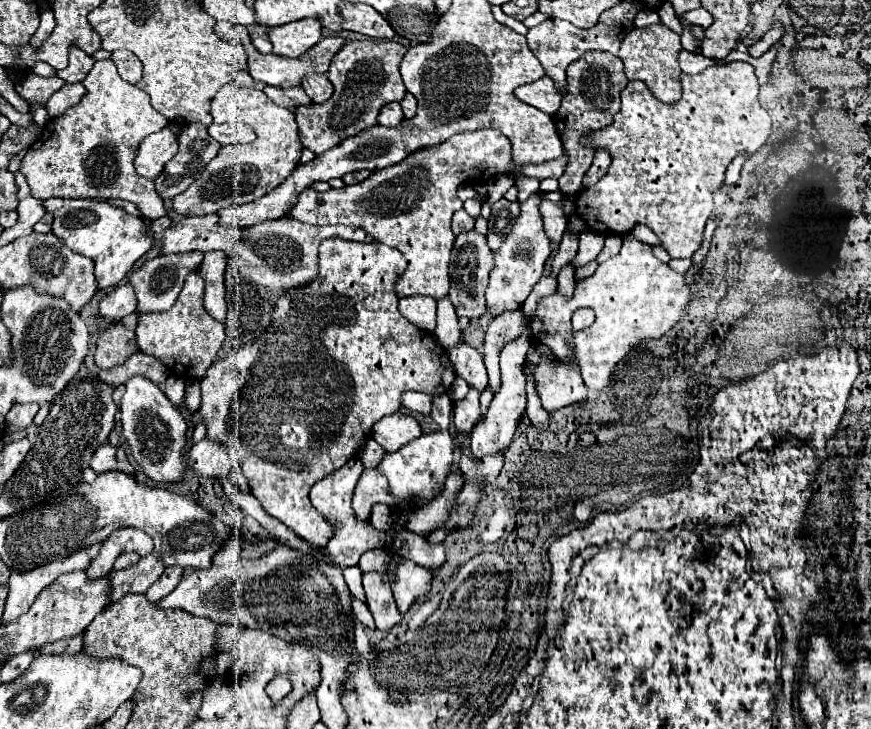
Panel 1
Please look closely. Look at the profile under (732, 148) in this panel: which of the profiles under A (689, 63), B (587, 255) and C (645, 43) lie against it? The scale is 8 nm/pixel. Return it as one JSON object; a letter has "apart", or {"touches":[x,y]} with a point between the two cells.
{"A":{"touches":[703,70]},"B":{"touches":[596,232]},"C":{"touches":[655,96]}}

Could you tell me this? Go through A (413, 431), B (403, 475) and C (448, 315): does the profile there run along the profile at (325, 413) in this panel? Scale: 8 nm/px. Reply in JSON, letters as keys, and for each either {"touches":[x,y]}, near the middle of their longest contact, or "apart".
{"A":{"touches":[380,419]},"B":{"touches":[363,445]},"C":{"touches":[438,342]}}

